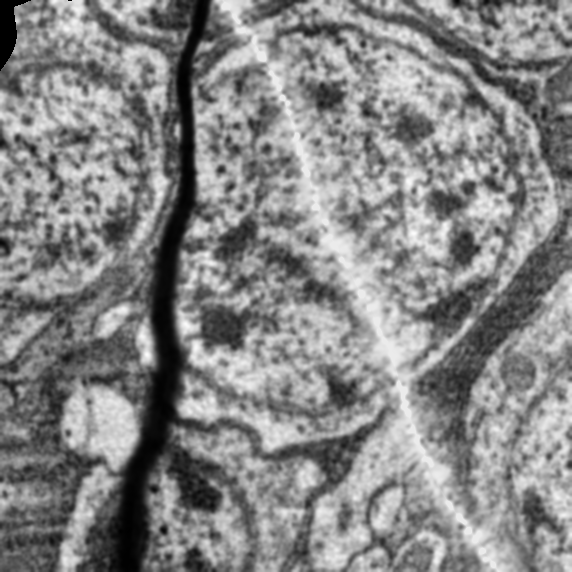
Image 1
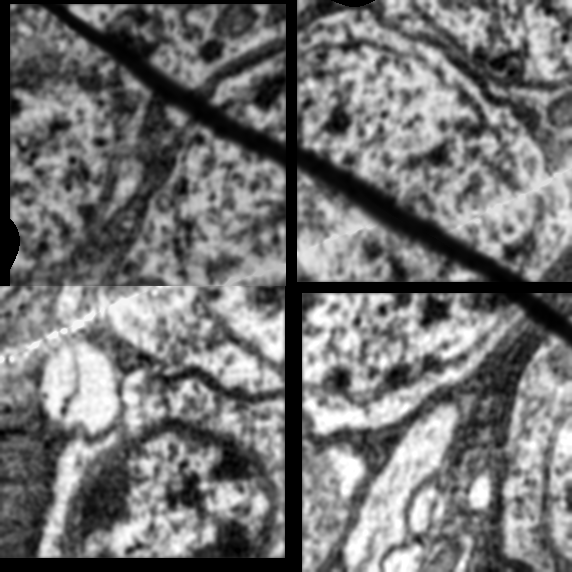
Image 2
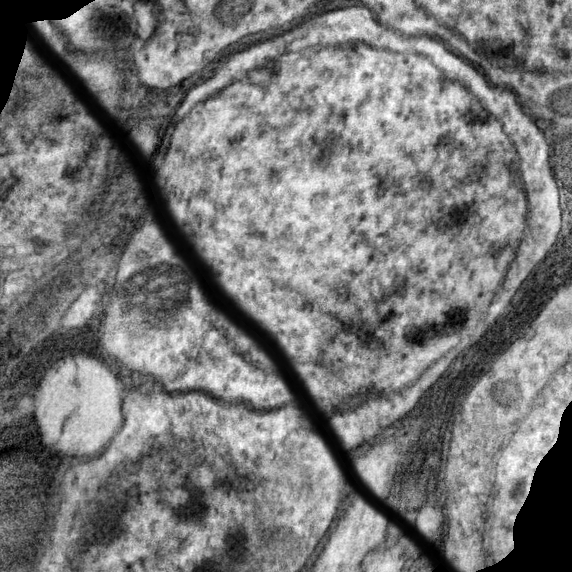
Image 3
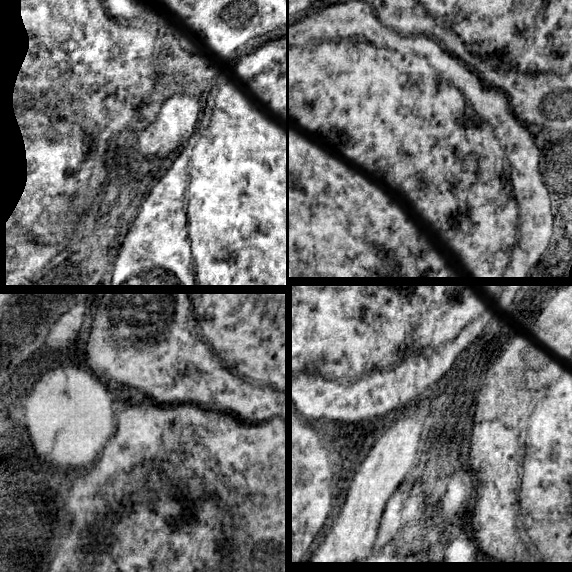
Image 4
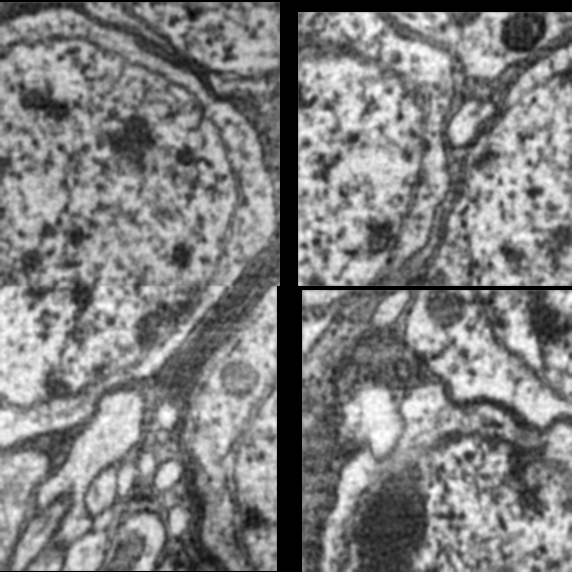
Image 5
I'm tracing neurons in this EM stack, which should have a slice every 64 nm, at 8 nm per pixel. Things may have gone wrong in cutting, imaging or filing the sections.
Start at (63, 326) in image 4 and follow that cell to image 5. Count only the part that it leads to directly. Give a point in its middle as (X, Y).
(388, 312)

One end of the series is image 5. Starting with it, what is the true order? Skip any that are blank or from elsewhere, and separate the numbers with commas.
5, 1, 2, 3, 4

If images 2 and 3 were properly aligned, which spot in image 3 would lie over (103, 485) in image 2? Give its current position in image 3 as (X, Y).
(100, 503)

